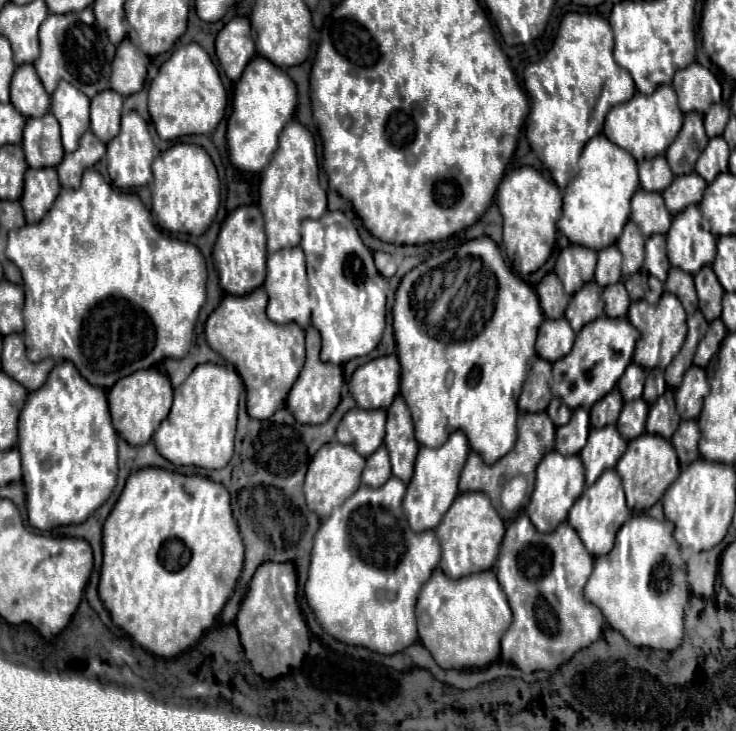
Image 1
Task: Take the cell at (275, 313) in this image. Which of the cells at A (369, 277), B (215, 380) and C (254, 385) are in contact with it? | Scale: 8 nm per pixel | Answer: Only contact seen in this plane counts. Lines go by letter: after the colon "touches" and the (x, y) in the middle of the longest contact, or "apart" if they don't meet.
A: touches (307, 283)
B: apart
C: touches (272, 320)

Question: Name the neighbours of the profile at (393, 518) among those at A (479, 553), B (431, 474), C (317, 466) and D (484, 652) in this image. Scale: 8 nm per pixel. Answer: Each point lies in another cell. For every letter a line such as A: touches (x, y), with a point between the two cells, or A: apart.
A: touches (440, 547)
B: touches (406, 517)
C: touches (340, 501)
D: touches (416, 601)

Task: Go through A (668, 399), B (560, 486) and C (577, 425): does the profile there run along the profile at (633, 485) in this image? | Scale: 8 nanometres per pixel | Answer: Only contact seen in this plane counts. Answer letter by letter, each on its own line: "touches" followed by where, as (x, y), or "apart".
A: touches (657, 434)
B: apart
C: apart

